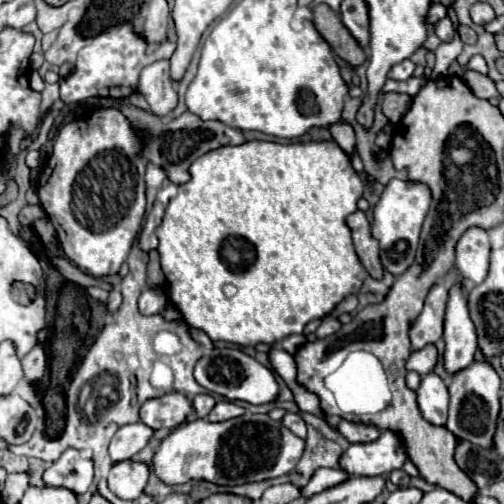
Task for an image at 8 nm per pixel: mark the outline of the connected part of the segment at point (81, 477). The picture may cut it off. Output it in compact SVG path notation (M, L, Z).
M67 449L49 469L43 473L47 487L63 487L81 495L93 481L93 461L83 459L77 449Z

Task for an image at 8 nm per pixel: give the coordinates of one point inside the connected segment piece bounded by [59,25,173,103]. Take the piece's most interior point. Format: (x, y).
(109, 67)

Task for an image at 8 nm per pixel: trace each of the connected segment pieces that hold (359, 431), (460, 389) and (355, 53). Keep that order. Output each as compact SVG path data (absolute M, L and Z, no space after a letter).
M341 419L337 425L337 431L349 441L349 443L371 443L379 437L379 429L373 425L363 425L363 423L349 423Z
M473 361L469 367L453 373L449 383L449 421L445 427L463 441L491 449L491 437L495 433L495 421L499 415L499 385L499 375L487 361Z
M321 3L313 7L313 23L323 39L333 47L333 51L349 65L361 65L367 59L365 49L355 41L355 37L329 5Z

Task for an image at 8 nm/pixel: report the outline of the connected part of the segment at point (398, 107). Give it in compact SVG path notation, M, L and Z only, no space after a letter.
M385 93L383 113L389 117L391 123L397 123L403 117L403 113L407 113L409 103L411 103L411 97L405 93Z

